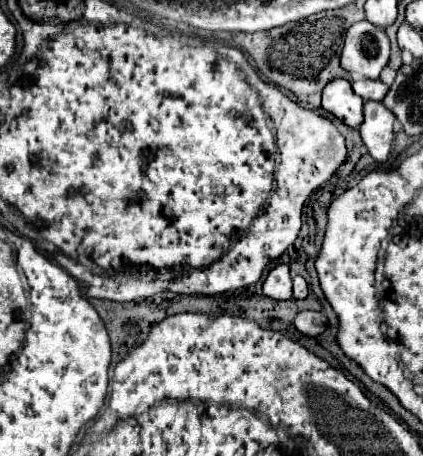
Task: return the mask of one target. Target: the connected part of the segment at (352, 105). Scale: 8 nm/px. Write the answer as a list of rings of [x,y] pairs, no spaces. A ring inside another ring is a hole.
[[[332,79],[322,89],[322,109],[334,113],[340,121],[350,127],[360,127],[360,123],[364,121],[362,105],[364,99],[352,91],[348,79]]]

